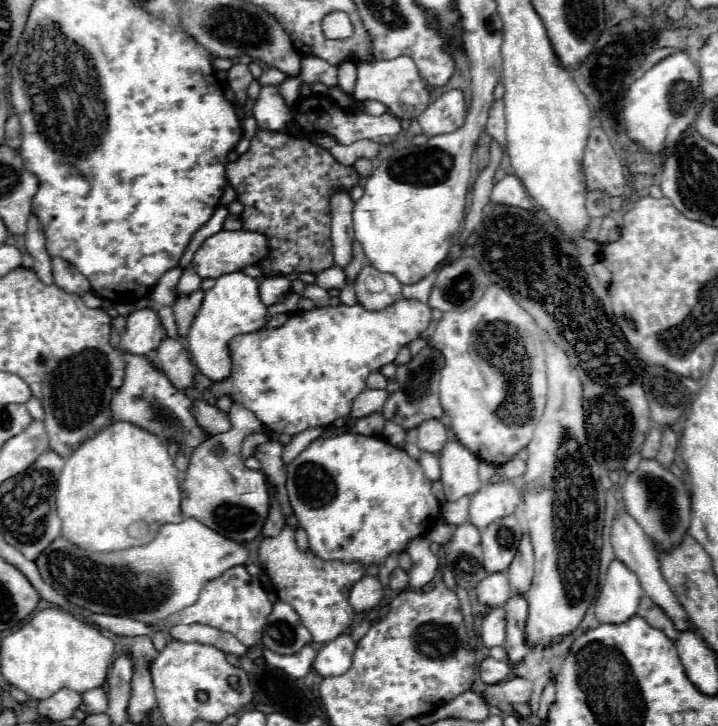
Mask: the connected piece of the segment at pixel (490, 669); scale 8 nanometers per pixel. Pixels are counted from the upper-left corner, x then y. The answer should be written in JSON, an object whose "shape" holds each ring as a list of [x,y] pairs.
{"shape":[[[485,658],[479,666],[479,676],[483,682],[487,684],[495,684],[505,680],[511,674],[511,666],[507,662],[495,660],[495,658]]]}

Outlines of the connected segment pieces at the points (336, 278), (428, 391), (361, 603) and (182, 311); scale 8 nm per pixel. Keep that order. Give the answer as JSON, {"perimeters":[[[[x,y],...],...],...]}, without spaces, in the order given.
{"perimeters":[[[[331,266],[331,268],[327,268],[315,276],[315,284],[325,288],[325,290],[333,290],[333,288],[341,290],[345,286],[345,274],[337,266]]],[[[425,346],[409,364],[409,378],[411,382],[407,382],[407,386],[399,392],[395,392],[395,404],[399,406],[391,406],[393,402],[393,394],[389,396],[389,400],[383,406],[383,418],[391,420],[399,426],[403,426],[405,430],[419,426],[419,422],[423,422],[423,418],[441,418],[443,408],[439,404],[439,392],[437,392],[437,382],[439,382],[439,370],[445,366],[445,358],[441,356],[439,350],[433,350],[431,346]]],[[[363,576],[349,594],[349,604],[355,612],[367,612],[379,606],[383,598],[383,588],[379,584],[379,578],[375,576]]],[[[197,290],[195,294],[187,294],[187,296],[177,296],[173,304],[173,312],[175,312],[175,322],[177,322],[177,332],[181,338],[187,336],[189,326],[195,314],[199,312],[201,302],[203,302],[203,290]]]]}

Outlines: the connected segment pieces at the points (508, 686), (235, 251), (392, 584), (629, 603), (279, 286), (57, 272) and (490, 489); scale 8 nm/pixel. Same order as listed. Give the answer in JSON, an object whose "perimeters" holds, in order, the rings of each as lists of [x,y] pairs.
{"perimeters":[[[[513,676],[505,682],[501,682],[503,686],[503,696],[509,704],[521,704],[521,702],[527,702],[529,700],[529,694],[531,694],[531,682],[521,678],[521,676]]],[[[221,230],[215,236],[207,238],[205,244],[195,252],[195,258],[191,262],[191,268],[201,276],[201,278],[219,278],[229,272],[237,272],[245,266],[259,264],[269,256],[269,242],[263,234],[259,232],[249,232],[249,230],[237,230],[237,232],[227,232]]],[[[395,568],[395,570],[391,572],[391,578],[389,578],[389,588],[401,592],[401,590],[407,588],[407,584],[409,584],[409,582],[407,582],[407,572],[403,572],[401,568]]],[[[613,560],[607,570],[605,584],[599,592],[595,614],[599,622],[625,622],[637,612],[643,588],[633,570]]],[[[265,276],[259,284],[261,302],[265,306],[281,302],[289,294],[289,290],[291,290],[291,282],[285,276]]],[[[53,258],[53,278],[61,290],[75,296],[83,296],[91,290],[87,278],[83,278],[83,274],[75,270],[75,266],[63,262],[61,258]]],[[[499,480],[495,484],[487,484],[471,496],[469,520],[477,528],[485,528],[495,520],[513,514],[519,502],[521,492],[511,480]]]]}

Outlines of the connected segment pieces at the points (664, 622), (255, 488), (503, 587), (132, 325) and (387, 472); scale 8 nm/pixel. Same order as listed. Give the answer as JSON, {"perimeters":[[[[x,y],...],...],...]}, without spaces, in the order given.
{"perimeters":[[[[653,606],[649,608],[647,612],[643,612],[643,618],[647,618],[647,622],[659,630],[663,630],[671,640],[675,640],[679,636],[679,630],[675,628],[673,620],[659,608],[659,606]]],[[[233,402],[233,408],[229,410],[229,420],[229,432],[211,436],[207,442],[199,444],[191,454],[187,476],[183,482],[183,494],[187,500],[181,500],[181,512],[187,518],[203,522],[207,528],[223,534],[225,538],[243,544],[255,540],[261,534],[263,524],[269,516],[271,500],[265,474],[261,470],[245,468],[245,462],[241,458],[241,442],[253,432],[269,432],[273,439],[276,439],[276,436],[257,420],[257,416],[251,410],[243,408],[237,402]]],[[[505,572],[489,574],[487,578],[483,578],[477,584],[475,590],[477,590],[477,600],[491,608],[503,606],[507,602],[507,598],[511,596],[511,588],[509,588],[509,580],[507,580]]],[[[143,308],[143,310],[129,314],[127,324],[121,330],[119,348],[123,352],[129,352],[129,354],[147,356],[153,350],[157,350],[157,346],[161,344],[161,340],[165,336],[167,336],[165,328],[161,326],[155,310]]],[[[349,432],[333,438],[321,436],[287,464],[289,502],[299,526],[309,536],[309,550],[321,560],[359,562],[365,568],[383,564],[389,556],[405,552],[409,542],[425,534],[429,524],[441,516],[439,500],[435,498],[431,484],[433,482],[423,474],[417,460],[381,436],[359,436]]]]}

